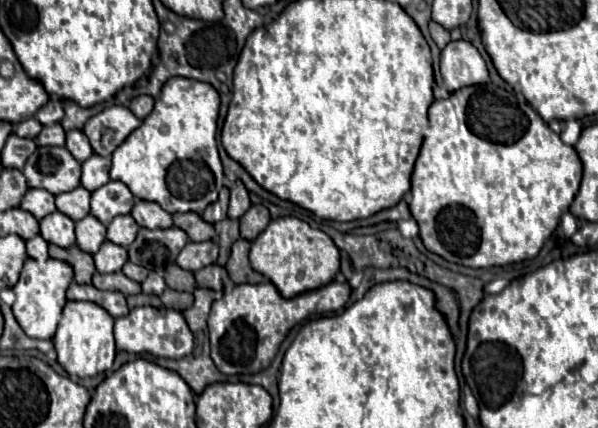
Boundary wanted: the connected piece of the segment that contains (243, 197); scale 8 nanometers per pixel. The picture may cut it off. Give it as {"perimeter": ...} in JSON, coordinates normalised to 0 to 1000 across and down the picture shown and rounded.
{"perimeter":[[[396,425],[396,439],[386,444],[386,472],[383,472],[383,495],[380,505],[383,509],[403,509],[420,481],[420,467],[416,467],[416,453],[406,435],[406,425]]]}

